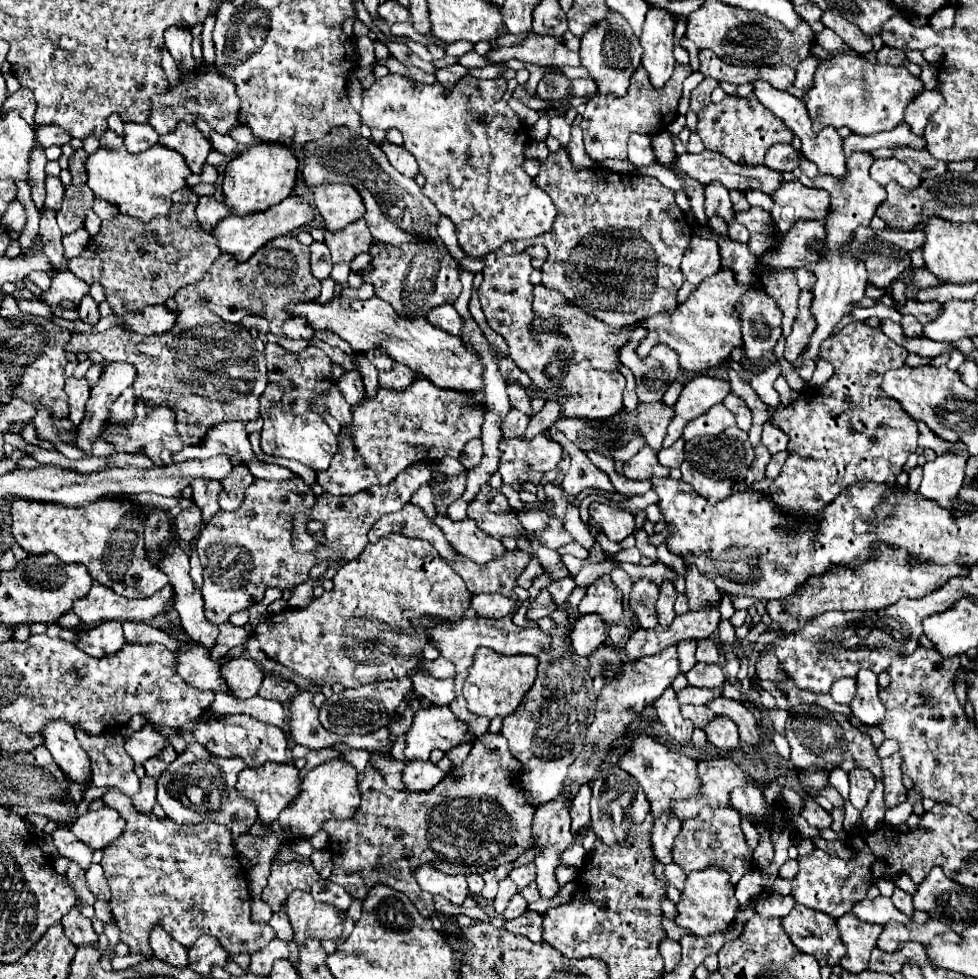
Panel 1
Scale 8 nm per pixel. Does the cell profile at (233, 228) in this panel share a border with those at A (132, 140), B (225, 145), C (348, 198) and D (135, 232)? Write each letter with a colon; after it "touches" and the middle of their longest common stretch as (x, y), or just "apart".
A: apart
B: apart
C: touches (313, 206)
D: touches (217, 242)

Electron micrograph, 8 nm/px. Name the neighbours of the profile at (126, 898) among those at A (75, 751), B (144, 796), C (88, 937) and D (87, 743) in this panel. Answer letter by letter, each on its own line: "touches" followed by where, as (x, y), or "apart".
A: apart
B: touches (138, 809)
C: apart
D: touches (119, 789)

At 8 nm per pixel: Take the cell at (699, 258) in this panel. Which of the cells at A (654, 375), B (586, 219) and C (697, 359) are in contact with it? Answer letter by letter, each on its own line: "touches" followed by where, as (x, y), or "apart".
A: apart
B: touches (683, 256)
C: touches (709, 276)

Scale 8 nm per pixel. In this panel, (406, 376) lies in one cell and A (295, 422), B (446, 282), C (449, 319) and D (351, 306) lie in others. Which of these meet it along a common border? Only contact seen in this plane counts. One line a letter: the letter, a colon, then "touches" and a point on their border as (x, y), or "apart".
A: apart
B: apart
C: apart
D: touches (407, 367)

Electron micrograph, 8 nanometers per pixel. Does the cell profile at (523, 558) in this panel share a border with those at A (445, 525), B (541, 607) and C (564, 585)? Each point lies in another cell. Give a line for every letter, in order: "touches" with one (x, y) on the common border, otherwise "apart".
A: touches (480, 563)
B: apart
C: apart

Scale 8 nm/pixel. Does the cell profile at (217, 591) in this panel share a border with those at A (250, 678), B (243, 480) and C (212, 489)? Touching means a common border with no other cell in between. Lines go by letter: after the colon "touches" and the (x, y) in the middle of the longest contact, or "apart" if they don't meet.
A: apart
B: touches (242, 501)
C: touches (212, 515)

